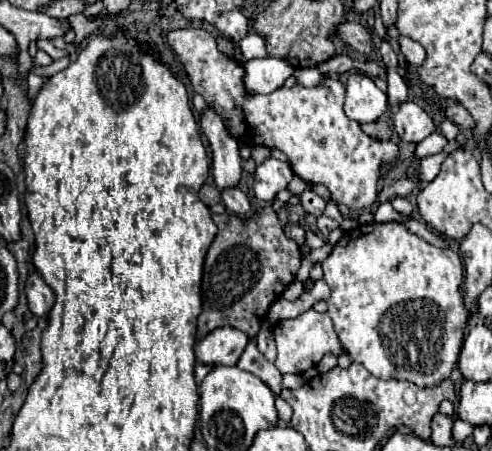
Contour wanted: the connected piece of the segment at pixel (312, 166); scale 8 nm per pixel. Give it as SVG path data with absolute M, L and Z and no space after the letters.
M177 29L167 35L169 45L177 51L193 91L223 119L229 133L245 145L265 145L281 149L295 171L307 183L323 183L331 191L335 203L345 203L349 209L369 209L377 199L377 181L383 163L393 163L399 149L391 141L379 141L365 135L357 121L347 119L341 99L345 87L339 79L323 79L315 87L281 87L269 95L247 93L243 85L243 67L219 51L215 37L201 29Z

